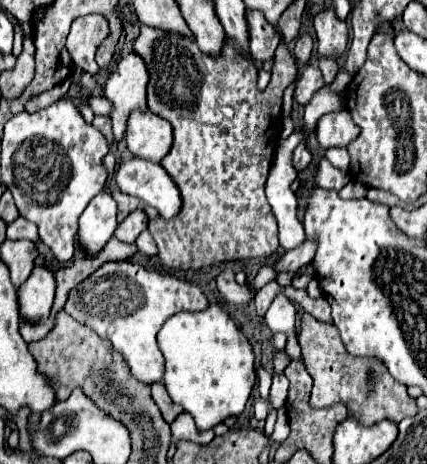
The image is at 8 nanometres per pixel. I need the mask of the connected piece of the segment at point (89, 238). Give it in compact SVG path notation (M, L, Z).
M101 192L95 196L87 210L79 216L79 230L77 230L77 240L81 250L85 252L87 258L95 258L99 250L103 250L103 244L109 242L117 228L117 204L111 198L109 192Z

